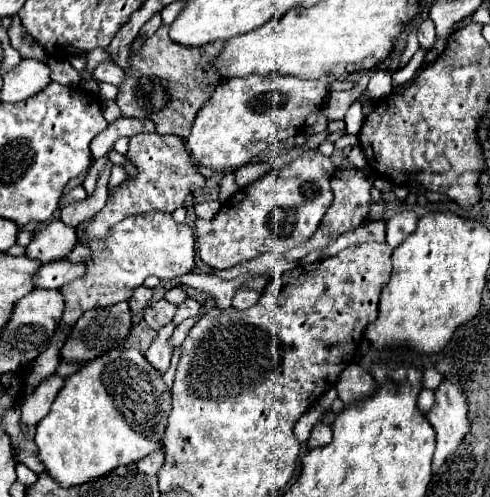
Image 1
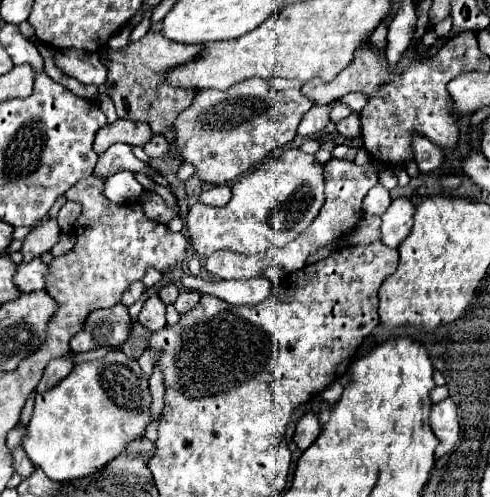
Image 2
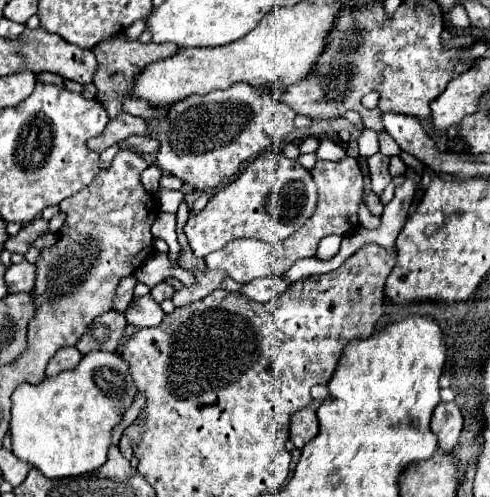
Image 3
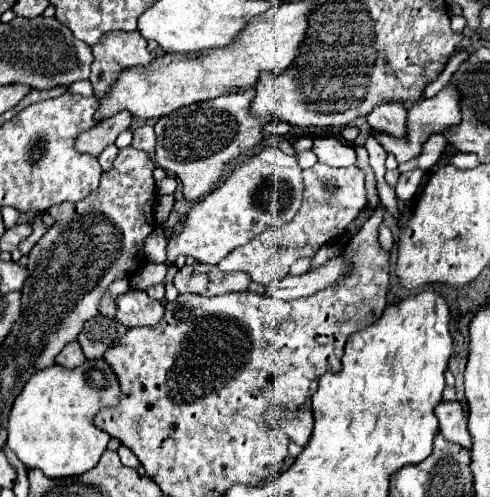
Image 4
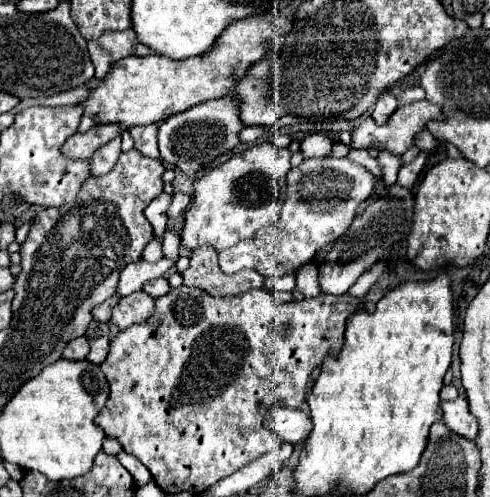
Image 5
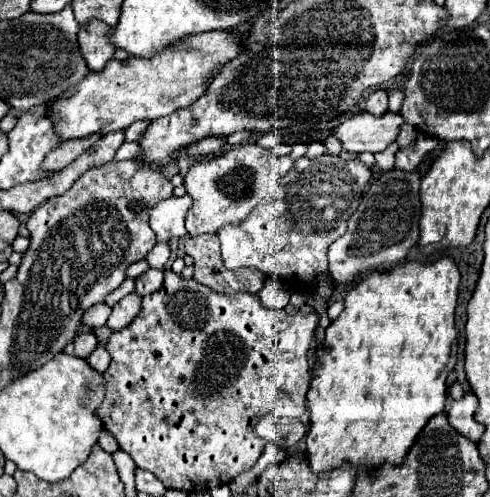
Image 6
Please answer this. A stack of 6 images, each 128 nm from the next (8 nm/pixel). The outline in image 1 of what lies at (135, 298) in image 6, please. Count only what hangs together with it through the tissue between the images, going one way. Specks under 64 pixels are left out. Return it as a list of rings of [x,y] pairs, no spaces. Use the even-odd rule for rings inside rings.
[[[152,300],[150,306],[144,308],[144,322],[150,328],[160,330],[164,324],[172,322],[174,310],[176,310],[176,306],[174,304],[168,304],[166,300]]]

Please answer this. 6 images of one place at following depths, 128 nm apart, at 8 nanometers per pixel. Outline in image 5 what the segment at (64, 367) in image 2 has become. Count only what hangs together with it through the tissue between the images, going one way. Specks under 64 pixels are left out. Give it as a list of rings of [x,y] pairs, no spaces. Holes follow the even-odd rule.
[[[76,338],[76,340],[70,340],[64,348],[64,358],[70,358],[70,360],[86,360],[90,352],[90,344],[86,338]]]

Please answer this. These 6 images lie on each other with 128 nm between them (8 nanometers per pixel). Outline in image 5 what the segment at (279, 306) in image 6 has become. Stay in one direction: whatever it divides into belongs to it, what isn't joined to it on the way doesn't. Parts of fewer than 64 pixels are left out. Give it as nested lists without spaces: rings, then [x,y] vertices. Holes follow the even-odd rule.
[[[282,276],[279,278],[266,278],[264,287],[270,292],[292,292],[296,286],[296,276]]]

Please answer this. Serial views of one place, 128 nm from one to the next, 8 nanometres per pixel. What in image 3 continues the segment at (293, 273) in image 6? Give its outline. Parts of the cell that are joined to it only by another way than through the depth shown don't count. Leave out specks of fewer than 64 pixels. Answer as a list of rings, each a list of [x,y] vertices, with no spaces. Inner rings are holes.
[[[344,158],[342,162],[322,162],[318,160],[316,166],[310,170],[312,178],[318,188],[318,204],[314,214],[306,220],[302,228],[298,228],[286,240],[276,242],[262,242],[262,240],[234,240],[232,244],[224,246],[206,256],[206,266],[212,270],[224,270],[236,282],[252,282],[264,276],[276,276],[286,272],[296,260],[310,258],[316,254],[318,242],[324,236],[340,234],[346,236],[358,226],[358,208],[362,202],[362,170],[354,158]]]

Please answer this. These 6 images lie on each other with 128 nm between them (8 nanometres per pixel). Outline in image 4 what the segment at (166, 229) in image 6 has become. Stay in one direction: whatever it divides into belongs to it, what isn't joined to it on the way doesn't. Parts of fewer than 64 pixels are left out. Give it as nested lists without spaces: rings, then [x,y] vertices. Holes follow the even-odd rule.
[[[254,88],[220,96],[210,102],[190,104],[188,108],[180,108],[180,112],[162,116],[156,122],[156,164],[182,180],[186,200],[200,200],[208,194],[222,176],[226,164],[248,154],[262,140],[262,126],[270,120],[256,118],[248,112],[252,98]]]

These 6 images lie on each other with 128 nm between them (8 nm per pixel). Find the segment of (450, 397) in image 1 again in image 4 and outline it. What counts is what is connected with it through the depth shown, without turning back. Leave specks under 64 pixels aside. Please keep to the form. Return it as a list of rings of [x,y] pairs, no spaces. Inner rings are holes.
[[[454,400],[454,402],[440,402],[436,406],[436,416],[440,420],[440,432],[446,440],[456,442],[464,448],[472,446],[472,436],[466,428],[466,410],[464,406]]]

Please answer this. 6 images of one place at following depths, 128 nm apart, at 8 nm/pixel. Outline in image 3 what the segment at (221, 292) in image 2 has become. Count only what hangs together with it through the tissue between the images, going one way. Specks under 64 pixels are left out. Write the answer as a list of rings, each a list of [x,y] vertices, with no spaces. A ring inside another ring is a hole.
[[[266,276],[266,278],[244,284],[240,294],[244,294],[246,298],[250,298],[254,302],[268,302],[268,300],[284,294],[290,288],[290,284],[292,282],[288,282],[282,276]]]

